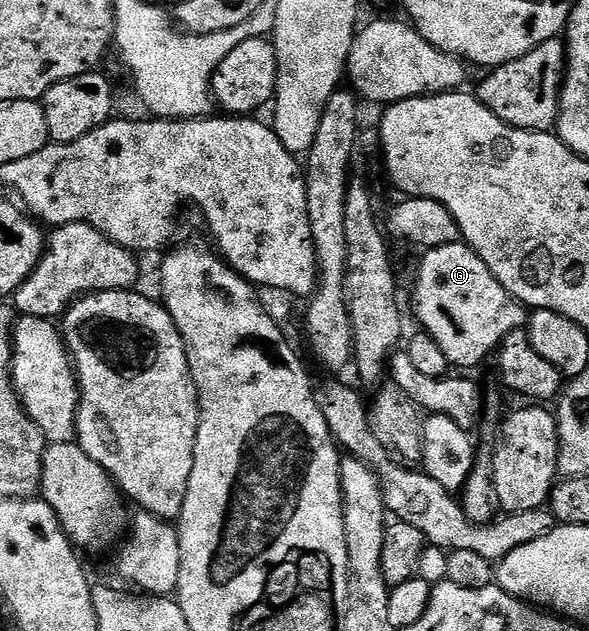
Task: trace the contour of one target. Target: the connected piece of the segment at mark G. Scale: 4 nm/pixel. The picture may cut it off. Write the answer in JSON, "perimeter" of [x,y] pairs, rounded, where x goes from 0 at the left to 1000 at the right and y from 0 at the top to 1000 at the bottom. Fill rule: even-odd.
{"perimeter":[[[791,384],[727,393],[716,406],[718,414],[705,431],[705,458],[698,463],[698,475],[705,480],[705,501],[711,506],[710,518],[733,532],[766,580],[774,585],[806,583],[832,558],[835,563],[846,553],[866,526],[879,520],[893,521],[896,490],[861,464],[857,453],[844,447],[830,422],[823,422],[820,410]]]}

